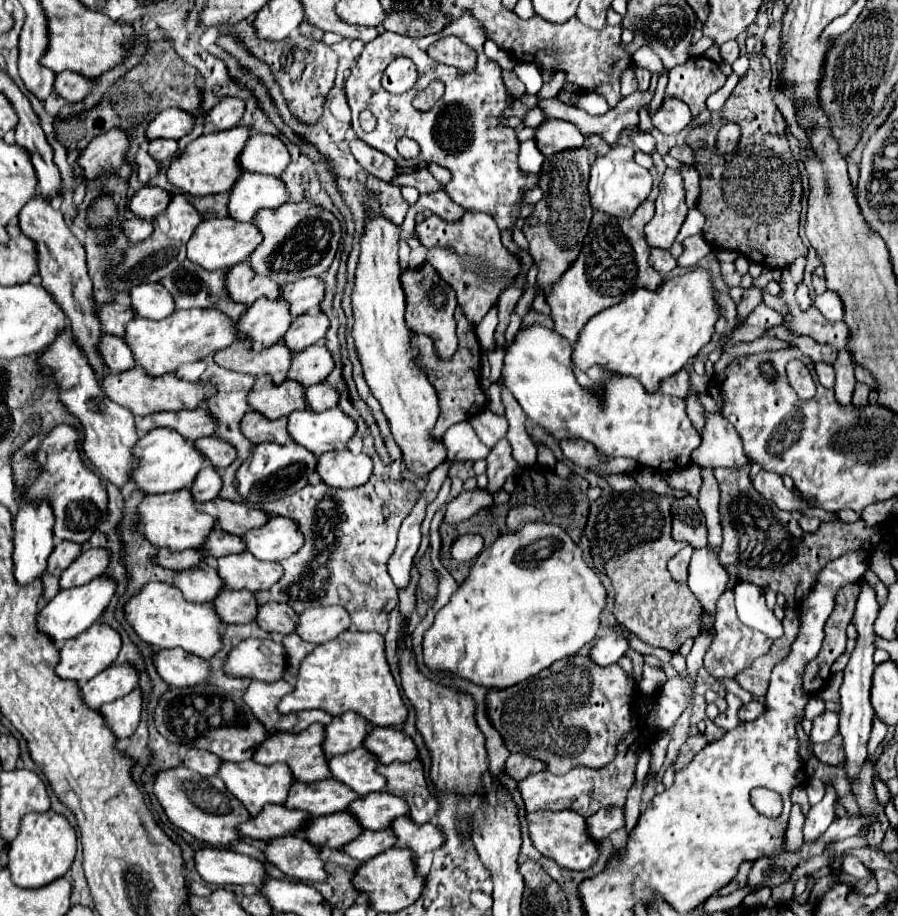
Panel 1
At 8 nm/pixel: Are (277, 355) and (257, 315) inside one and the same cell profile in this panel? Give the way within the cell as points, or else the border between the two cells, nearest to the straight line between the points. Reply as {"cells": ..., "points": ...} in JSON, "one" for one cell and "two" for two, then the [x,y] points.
{"cells":"two","points":[[242,338],[250,341],[253,351],[258,352],[267,347],[272,347],[275,343],[282,342]]}

